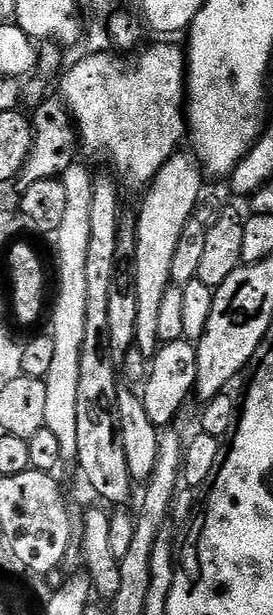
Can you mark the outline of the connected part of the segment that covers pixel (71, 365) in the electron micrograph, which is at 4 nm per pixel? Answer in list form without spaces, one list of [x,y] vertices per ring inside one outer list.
[[[84,162],[72,163],[60,176],[67,189],[66,213],[57,232],[57,259],[59,261],[59,295],[53,311],[51,334],[55,341],[54,358],[45,374],[47,385],[45,427],[58,438],[67,453],[76,452],[77,443],[77,392],[79,384],[80,351],[85,339],[87,313],[87,251],[91,237],[91,201],[94,172],[89,172]]]

